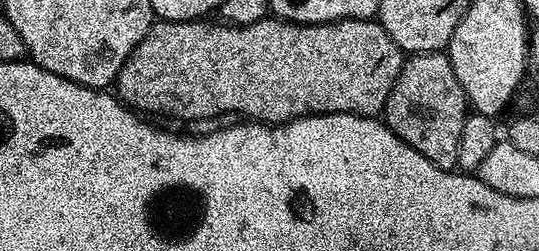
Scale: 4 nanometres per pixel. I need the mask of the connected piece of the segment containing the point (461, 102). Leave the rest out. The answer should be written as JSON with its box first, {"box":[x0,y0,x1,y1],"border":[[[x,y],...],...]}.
{"box":[383,51,467,171],"border":[[[440,51],[408,56],[385,102],[383,122],[415,153],[427,157],[442,171],[457,167],[459,139],[467,116],[467,100],[448,54]]]}

